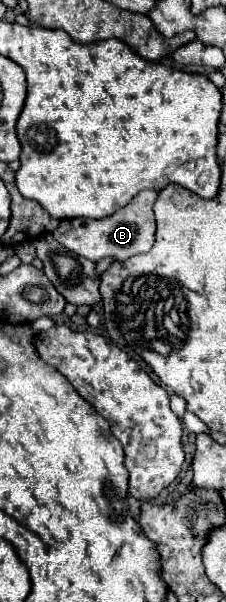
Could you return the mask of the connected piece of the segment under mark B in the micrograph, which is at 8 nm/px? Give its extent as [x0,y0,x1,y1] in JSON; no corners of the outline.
[53,189,157,263]

